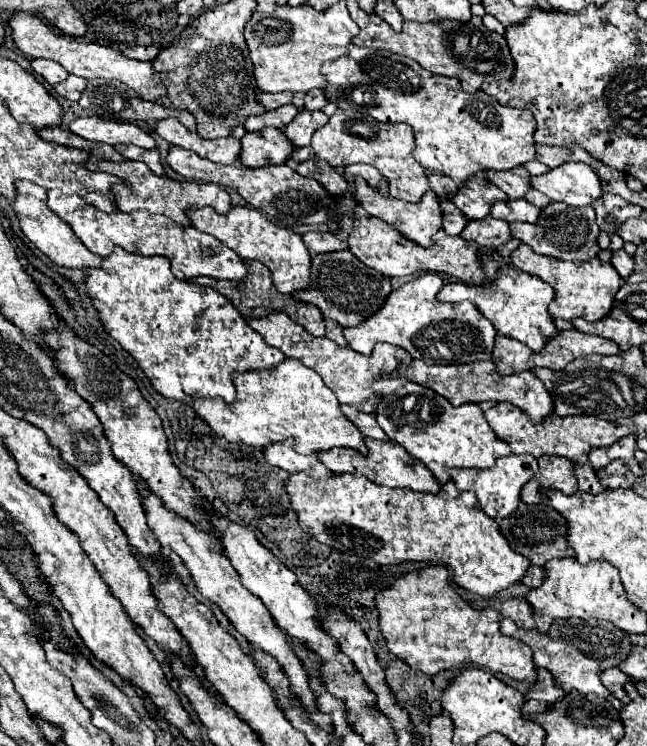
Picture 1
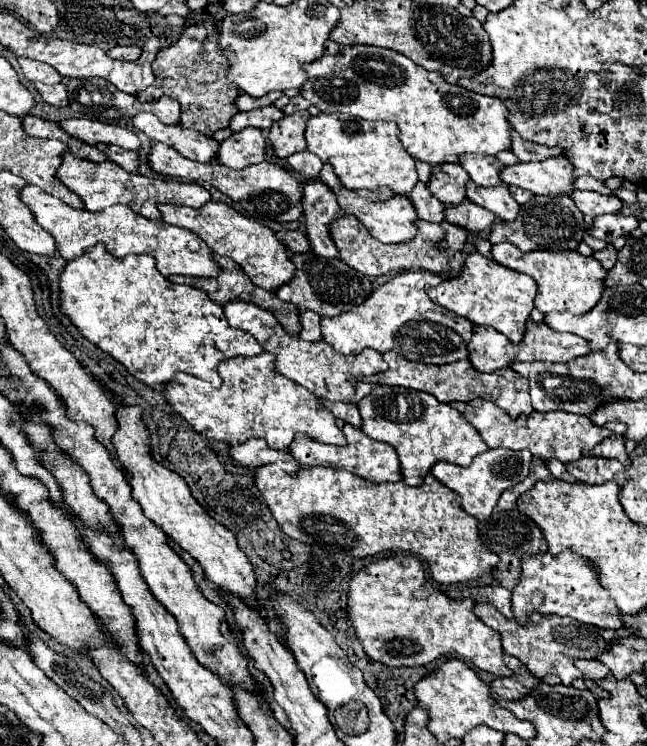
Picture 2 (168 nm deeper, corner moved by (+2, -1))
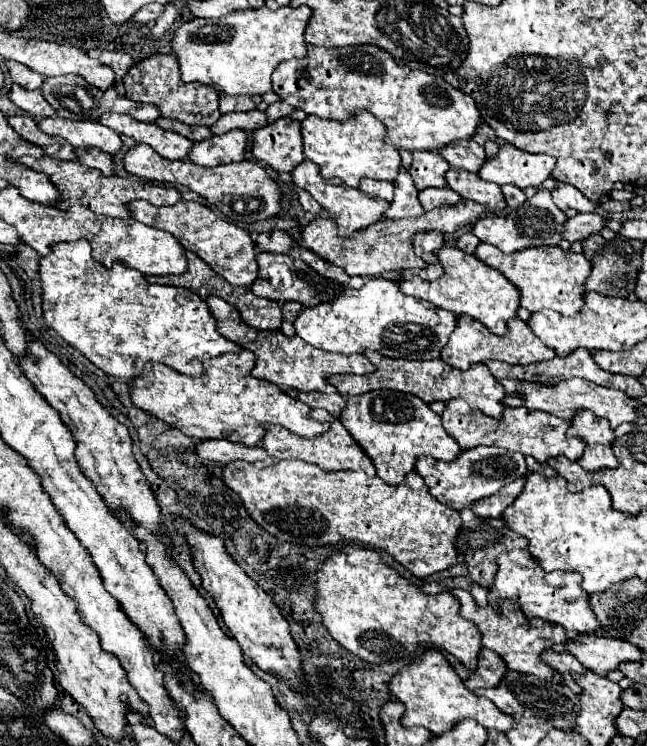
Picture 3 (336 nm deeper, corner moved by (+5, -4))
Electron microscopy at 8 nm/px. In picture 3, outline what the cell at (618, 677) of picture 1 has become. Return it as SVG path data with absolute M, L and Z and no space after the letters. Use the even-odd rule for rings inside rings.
M548 648L548 650L544 650L544 654L542 654L540 658L544 658L544 662L562 676L564 684L566 684L574 694L580 694L580 688L578 688L576 682L572 680L572 672L582 674L582 672L584 672L584 666L582 666L572 654L568 654L568 652L556 652L556 650Z

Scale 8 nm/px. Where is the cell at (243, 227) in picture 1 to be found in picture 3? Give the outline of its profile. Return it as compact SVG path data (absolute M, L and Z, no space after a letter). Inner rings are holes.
M136 200L136 202L132 202L132 206L128 206L128 212L134 220L138 220L142 224L170 232L186 250L200 256L226 282L230 282L234 286L246 286L246 288L250 288L254 284L254 280L258 276L254 240L250 238L250 234L246 230L218 218L208 206L204 206L200 202L180 200L174 206L158 208L146 200Z

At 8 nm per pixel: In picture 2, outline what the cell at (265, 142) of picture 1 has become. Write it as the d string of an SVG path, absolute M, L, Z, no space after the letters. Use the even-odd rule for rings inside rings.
M247 127L239 133L233 133L219 147L217 161L231 169L243 169L247 165L265 161L265 133L255 127Z

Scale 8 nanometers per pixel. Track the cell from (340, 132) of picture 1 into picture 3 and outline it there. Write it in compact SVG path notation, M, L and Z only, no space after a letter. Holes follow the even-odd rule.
M356 110L344 122L306 116L300 124L302 124L300 130L304 140L304 156L314 164L318 164L322 178L340 178L346 186L358 188L362 178L392 182L398 176L400 154L388 142L382 122L372 114L364 110Z

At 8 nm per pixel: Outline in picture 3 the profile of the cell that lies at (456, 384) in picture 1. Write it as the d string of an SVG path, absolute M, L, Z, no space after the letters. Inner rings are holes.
M366 350L364 356L376 368L372 374L332 376L328 380L328 382L332 382L332 386L336 386L336 390L342 396L356 396L356 394L362 394L362 392L386 388L386 390L398 390L398 392L414 394L414 396L422 398L424 402L432 402L432 400L444 400L446 402L450 398L464 398L468 402L468 406L484 412L490 418L500 418L502 410L506 408L502 404L502 398L506 396L502 384L482 364L470 366L468 370L458 370L454 366L448 366L440 358L434 358L434 360L394 360L394 358L386 358L386 356L382 356L378 352L370 352L370 350Z

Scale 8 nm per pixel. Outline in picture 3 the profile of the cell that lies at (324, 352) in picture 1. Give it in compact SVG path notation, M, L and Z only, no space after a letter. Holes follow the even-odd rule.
M208 296L206 304L210 306L212 316L216 318L216 330L224 338L228 338L228 340L232 340L232 342L240 344L242 348L248 348L256 354L254 368L252 368L254 378L276 384L282 390L294 388L298 392L314 392L314 390L336 392L330 384L326 384L328 376L332 376L332 374L368 374L368 372L372 372L370 360L362 354L352 354L352 356L332 354L332 352L324 352L324 350L316 350L316 348L308 346L298 336L288 338L288 336L280 334L280 330L274 330L274 332L254 330L252 326L244 324L244 320L240 320L240 314L236 312L236 308L232 308L228 302L224 302L218 296Z

